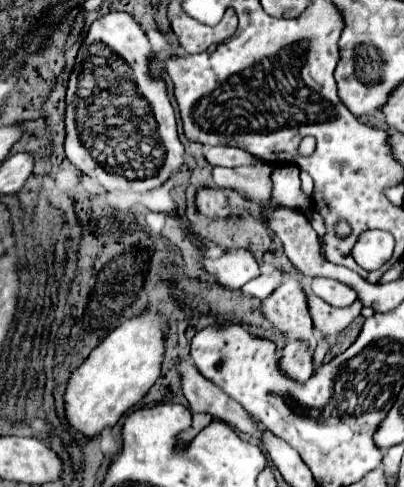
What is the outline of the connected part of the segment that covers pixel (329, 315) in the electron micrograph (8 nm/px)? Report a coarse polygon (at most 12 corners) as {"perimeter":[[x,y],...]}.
{"perimeter":[[298,273],[308,293],[314,327],[336,337],[360,315],[360,299],[336,309],[312,293],[308,277]]}

